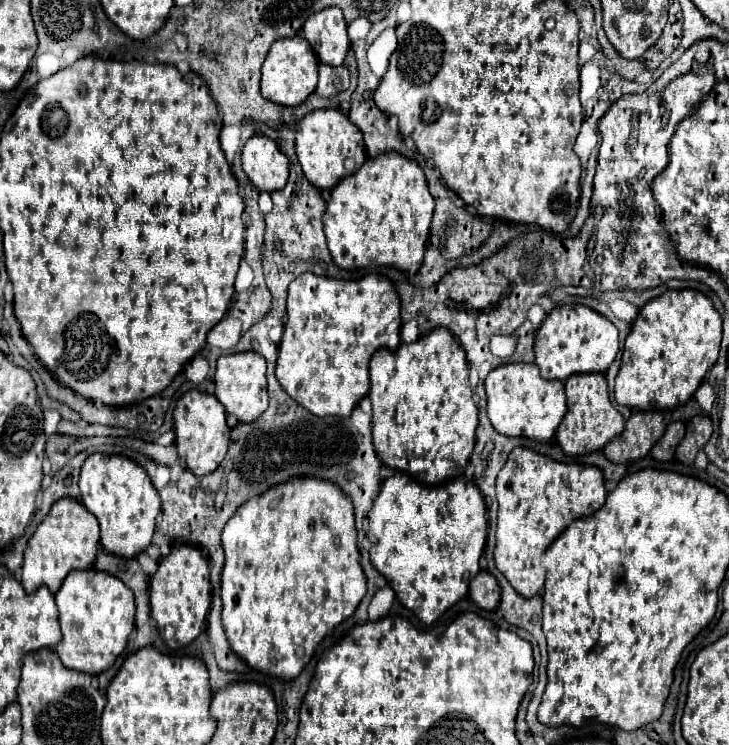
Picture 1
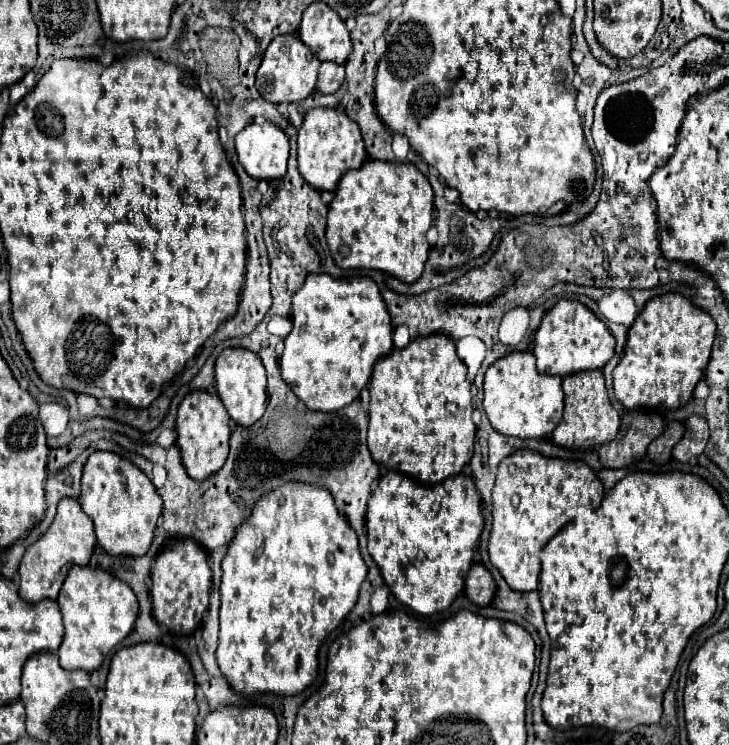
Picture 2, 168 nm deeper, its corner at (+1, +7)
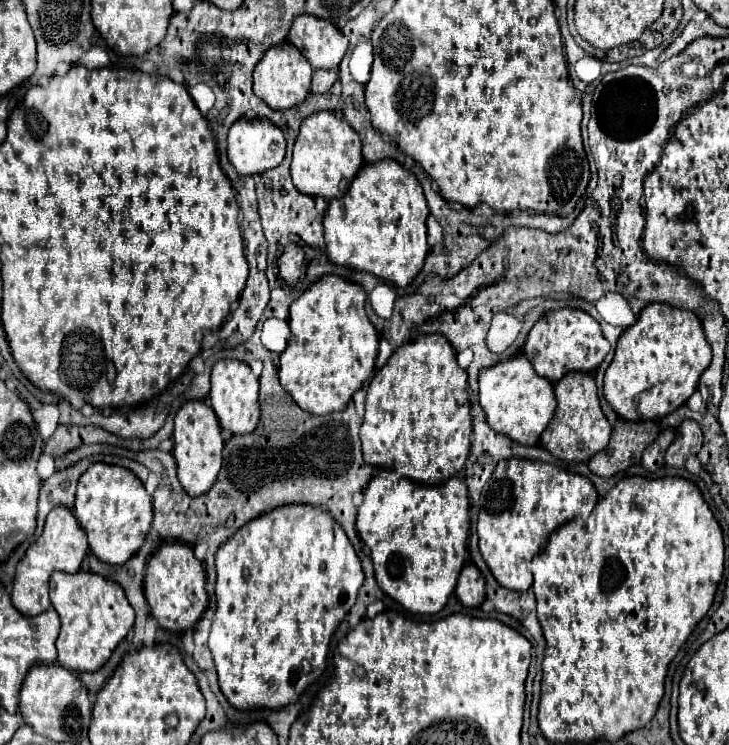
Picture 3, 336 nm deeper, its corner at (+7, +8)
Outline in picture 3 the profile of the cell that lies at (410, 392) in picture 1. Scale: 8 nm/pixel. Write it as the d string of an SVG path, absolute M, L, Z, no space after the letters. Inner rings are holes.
M441 334L419 336L417 340L399 346L387 364L375 374L367 388L365 418L361 424L363 458L369 466L397 470L413 482L435 484L453 478L469 456L471 448L471 416L467 394L467 372L457 364L455 352Z

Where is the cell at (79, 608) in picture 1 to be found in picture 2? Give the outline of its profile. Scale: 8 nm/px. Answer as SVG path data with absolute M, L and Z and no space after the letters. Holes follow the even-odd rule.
M79 565L71 567L71 571L67 573L57 603L65 625L63 643L59 647L59 661L61 667L67 671L97 671L109 651L129 635L139 611L139 603L131 587L99 567L93 569Z

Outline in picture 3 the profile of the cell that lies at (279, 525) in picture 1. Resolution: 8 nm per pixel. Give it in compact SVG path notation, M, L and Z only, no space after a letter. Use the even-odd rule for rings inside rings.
M287 504L287 506L275 508L273 512L267 512L263 516L253 518L241 530L237 530L235 536L231 536L225 544L219 546L219 550L215 554L215 562L217 562L217 586L215 586L217 610L215 610L215 618L213 618L213 624L211 624L209 642L211 642L213 660L215 660L215 666L217 666L217 672L219 672L219 688L221 688L221 692L225 694L229 704L235 710L241 710L241 712L243 710L253 710L253 708L279 710L279 708L285 708L287 704L293 704L325 672L331 636L337 630L337 626L341 624L341 620L347 616L351 606L355 604L357 592L359 592L359 588L363 584L361 562L359 562L347 534L333 520L333 516L329 512L325 512L323 508L317 508L317 506L311 506L311 504Z

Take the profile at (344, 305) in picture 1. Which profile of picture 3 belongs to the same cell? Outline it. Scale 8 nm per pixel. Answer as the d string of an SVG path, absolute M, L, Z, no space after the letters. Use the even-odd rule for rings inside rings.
M325 276L313 286L309 286L297 302L291 306L289 326L291 340L285 352L279 356L279 382L293 396L297 406L311 414L329 414L335 410L345 410L351 396L363 386L363 382L375 370L379 336L365 314L365 290L359 284L351 284L339 276Z

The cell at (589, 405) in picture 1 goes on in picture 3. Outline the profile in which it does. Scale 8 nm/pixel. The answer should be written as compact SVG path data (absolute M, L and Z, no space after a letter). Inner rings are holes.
M583 372L567 374L555 384L555 398L557 398L555 416L541 434L543 448L549 450L555 458L565 462L583 462L593 458L593 454L605 450L611 438L611 424L601 412L593 376Z

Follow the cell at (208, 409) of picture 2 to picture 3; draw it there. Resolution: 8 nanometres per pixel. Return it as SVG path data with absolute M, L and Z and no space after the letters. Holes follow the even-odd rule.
M189 400L175 414L173 456L177 460L177 478L189 496L201 496L217 480L223 462L223 430L213 414L213 408L201 400Z

